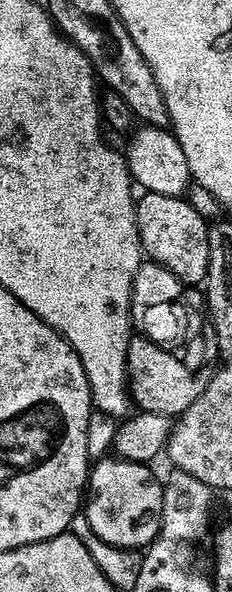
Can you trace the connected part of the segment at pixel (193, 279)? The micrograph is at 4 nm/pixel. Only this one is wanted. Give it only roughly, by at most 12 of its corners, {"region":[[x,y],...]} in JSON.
{"region":[[184,197],[136,201],[141,250],[185,286],[208,275],[208,227]]}

